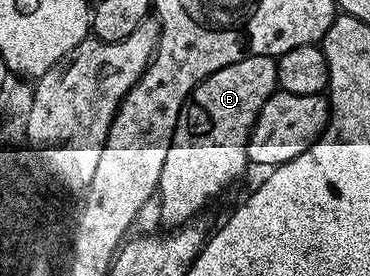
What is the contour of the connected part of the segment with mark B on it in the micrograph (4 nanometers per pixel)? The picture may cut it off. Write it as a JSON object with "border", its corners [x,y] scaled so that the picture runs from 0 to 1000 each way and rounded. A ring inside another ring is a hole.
{"border":[[[711,199],[646,214],[646,228],[624,228],[581,257],[581,272],[549,286],[524,315],[519,344],[500,362],[500,384],[489,395],[462,533],[451,533],[451,591],[441,591],[441,634],[424,667],[430,728],[435,714],[435,786],[457,812],[449,819],[486,822],[519,804],[530,790],[522,783],[562,728],[581,725],[627,656],[659,634],[662,598],[676,594],[668,518],[689,460],[689,431],[700,402],[711,402],[711,373],[722,373],[722,359],[743,333],[751,333],[749,225]]]}

